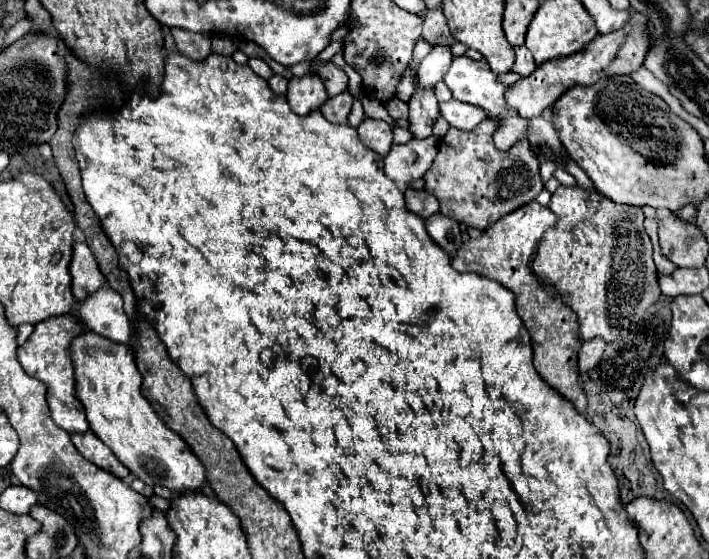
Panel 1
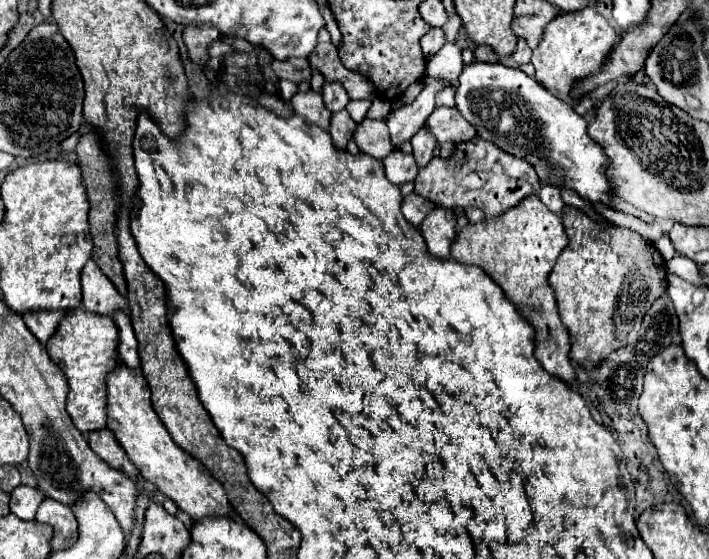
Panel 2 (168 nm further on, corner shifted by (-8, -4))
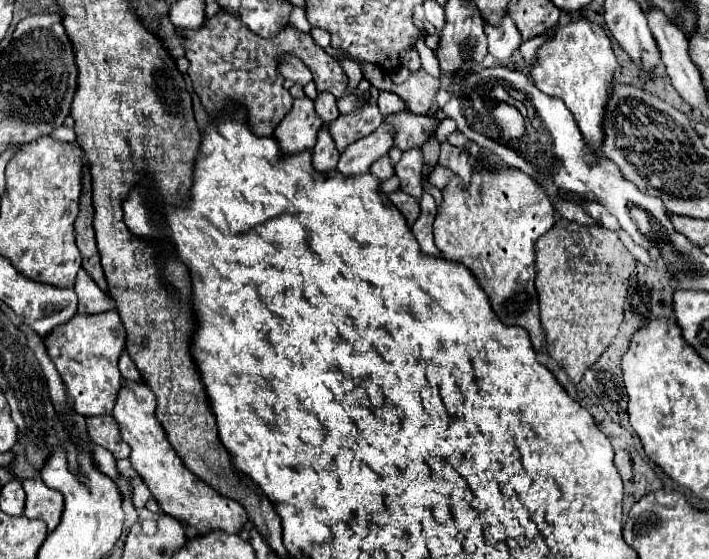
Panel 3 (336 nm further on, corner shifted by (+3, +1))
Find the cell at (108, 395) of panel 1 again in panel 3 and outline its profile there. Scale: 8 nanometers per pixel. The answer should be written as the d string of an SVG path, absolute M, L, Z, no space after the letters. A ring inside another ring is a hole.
M129 379L121 381L113 417L117 419L121 439L131 447L131 467L141 475L159 507L171 517L193 525L199 533L209 533L215 529L221 529L225 533L239 533L247 521L245 509L237 501L219 495L213 487L197 479L197 475L193 475L183 465L171 443L167 441L161 423L155 419L155 405L155 395L147 385Z

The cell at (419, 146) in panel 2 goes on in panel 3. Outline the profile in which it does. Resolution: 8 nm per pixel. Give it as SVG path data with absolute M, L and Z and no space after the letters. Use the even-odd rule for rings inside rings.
M409 149L403 153L401 161L395 165L395 175L401 179L401 189L413 197L421 197L421 167L423 167L423 151Z

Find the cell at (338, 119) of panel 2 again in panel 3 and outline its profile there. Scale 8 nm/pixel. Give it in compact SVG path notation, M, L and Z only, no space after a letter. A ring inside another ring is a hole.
M329 123L321 127L317 135L317 143L313 147L313 167L317 171L331 171L337 167L339 151L333 143L333 137L329 135Z

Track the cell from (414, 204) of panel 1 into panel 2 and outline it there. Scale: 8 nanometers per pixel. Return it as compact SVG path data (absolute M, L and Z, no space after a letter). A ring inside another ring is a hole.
M408 194L402 202L402 214L406 216L406 220L412 224L412 226L420 226L422 220L428 216L428 212L434 208L434 204L430 200L424 200L422 196L418 194Z

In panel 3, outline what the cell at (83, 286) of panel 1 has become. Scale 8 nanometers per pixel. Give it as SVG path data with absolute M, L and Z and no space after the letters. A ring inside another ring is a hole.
M81 269L77 273L75 279L75 293L79 297L79 313L105 313L115 309L113 297L103 293L97 283L93 283L93 279L89 279L89 275L85 275L85 269Z

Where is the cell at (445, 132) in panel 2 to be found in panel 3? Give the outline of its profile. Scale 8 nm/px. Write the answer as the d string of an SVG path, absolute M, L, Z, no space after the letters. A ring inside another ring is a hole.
M403 111L397 115L387 115L385 117L389 123L393 123L393 127L397 127L397 137L395 137L395 145L401 151L413 149L413 147L421 147L425 143L427 137L431 137L437 127L439 127L439 117L431 117L431 115L415 115L411 111Z

